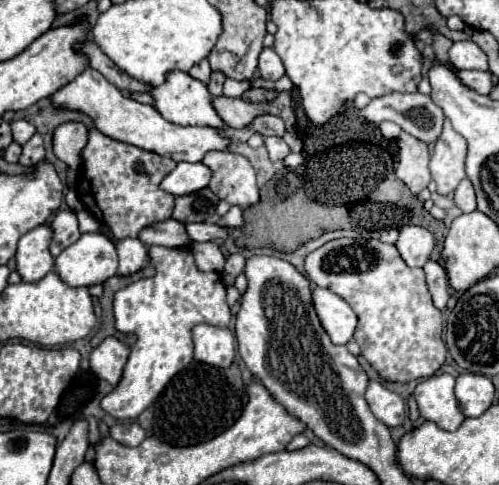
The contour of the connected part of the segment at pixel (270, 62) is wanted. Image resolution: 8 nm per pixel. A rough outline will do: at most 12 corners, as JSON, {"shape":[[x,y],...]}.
{"shape":[[273,47],[259,55],[259,73],[263,79],[277,81],[285,75],[283,63]]}

